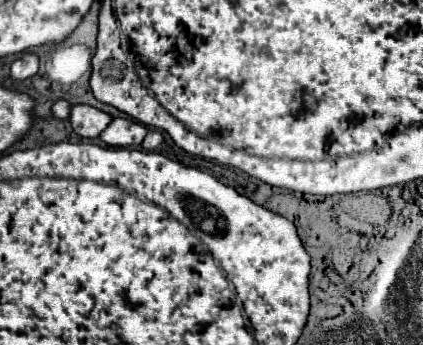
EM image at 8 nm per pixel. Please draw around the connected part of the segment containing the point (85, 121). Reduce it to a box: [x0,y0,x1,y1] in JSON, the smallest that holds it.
[70,104,112,138]

